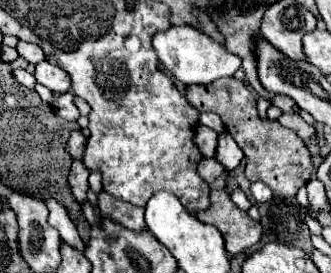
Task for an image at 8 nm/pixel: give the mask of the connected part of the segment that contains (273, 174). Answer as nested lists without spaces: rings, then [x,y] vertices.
[[[233,76],[211,82],[209,86],[187,86],[187,100],[199,112],[215,112],[221,116],[227,132],[239,144],[245,154],[247,168],[245,176],[251,182],[265,182],[277,196],[295,198],[299,188],[305,186],[313,174],[313,160],[305,142],[296,132],[281,126],[277,120],[263,120],[257,110],[257,100],[249,86]]]

